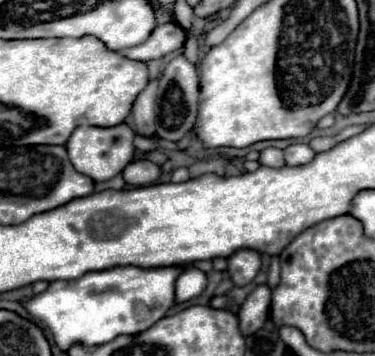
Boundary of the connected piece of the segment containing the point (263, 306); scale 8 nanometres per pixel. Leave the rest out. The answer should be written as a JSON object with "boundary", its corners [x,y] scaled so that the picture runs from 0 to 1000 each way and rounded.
{"boundary":[[[693,798],[677,820],[661,826],[651,854],[640,860],[640,927],[651,944],[683,938],[720,882],[720,809],[715,798]]]}

